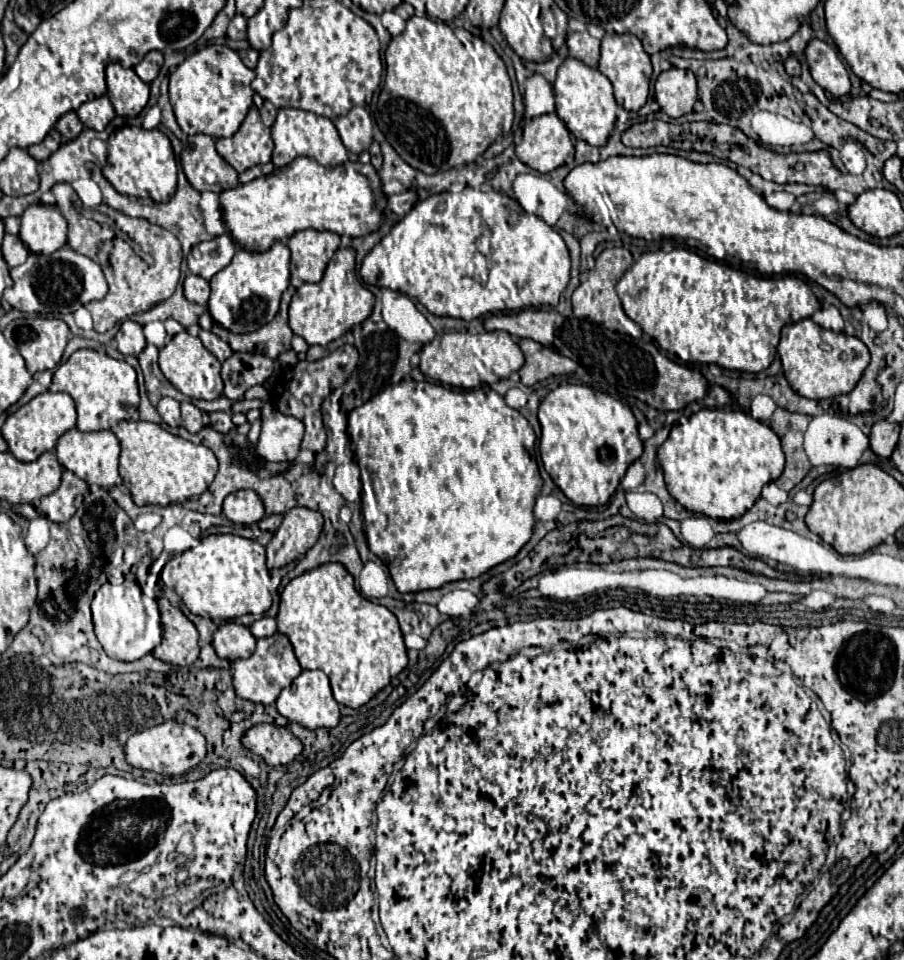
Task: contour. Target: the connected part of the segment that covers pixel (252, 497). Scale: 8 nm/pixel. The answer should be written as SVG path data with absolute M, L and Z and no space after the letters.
M239 490L225 498L223 514L233 524L255 524L265 516L265 508L253 490Z

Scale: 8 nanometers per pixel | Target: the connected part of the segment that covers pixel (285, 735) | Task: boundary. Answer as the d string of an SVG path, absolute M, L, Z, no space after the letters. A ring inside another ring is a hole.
M277 724L251 726L251 730L243 734L243 746L261 756L269 766L289 764L303 750L301 742L291 734L291 730Z

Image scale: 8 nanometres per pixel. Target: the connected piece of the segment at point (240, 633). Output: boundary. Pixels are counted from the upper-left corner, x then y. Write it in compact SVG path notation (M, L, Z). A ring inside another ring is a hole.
M225 622L213 634L213 648L217 656L225 660L249 658L255 650L255 636L249 632L247 626Z

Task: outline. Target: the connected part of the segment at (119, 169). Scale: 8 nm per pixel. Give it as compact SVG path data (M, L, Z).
M123 126L107 140L107 164L103 176L125 196L151 198L153 202L169 202L177 188L177 162L169 138L161 130L145 130L141 126Z

